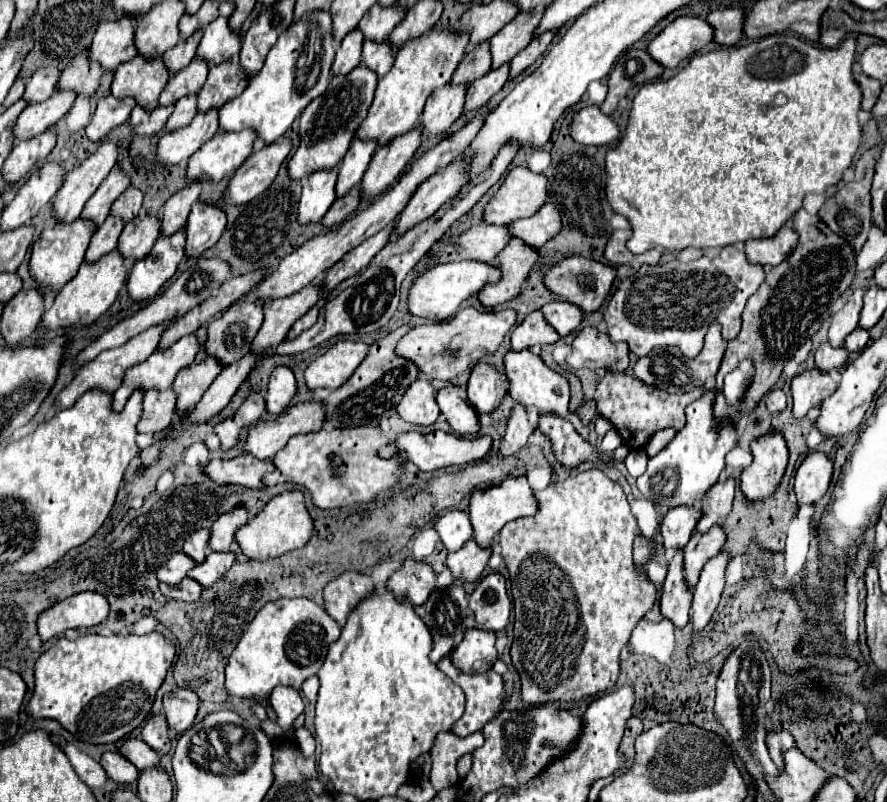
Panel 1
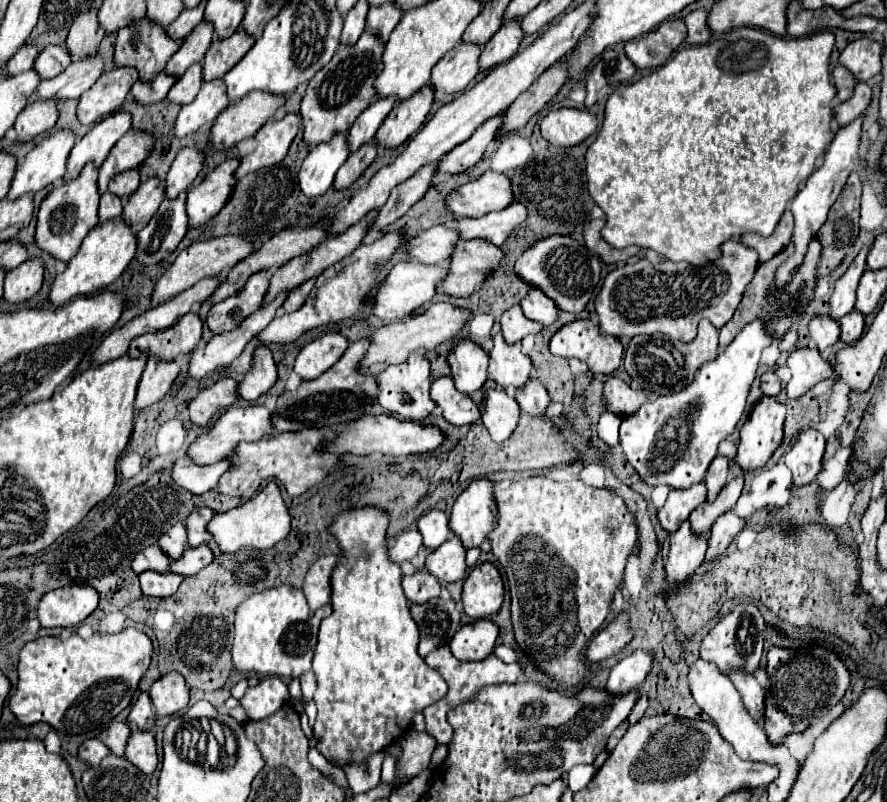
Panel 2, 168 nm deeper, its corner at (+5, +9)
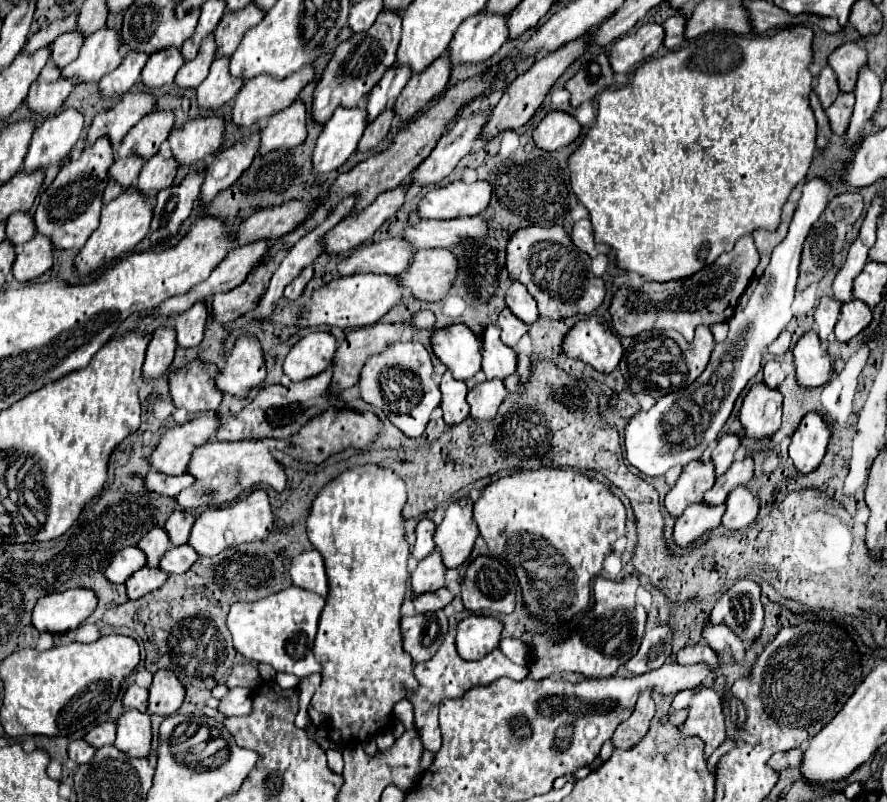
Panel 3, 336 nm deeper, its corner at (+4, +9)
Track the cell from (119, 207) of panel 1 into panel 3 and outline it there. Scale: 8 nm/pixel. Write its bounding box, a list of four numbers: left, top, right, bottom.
[110,157,144,189]

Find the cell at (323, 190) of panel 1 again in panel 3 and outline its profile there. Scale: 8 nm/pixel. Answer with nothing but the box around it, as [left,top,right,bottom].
[312,103,366,175]

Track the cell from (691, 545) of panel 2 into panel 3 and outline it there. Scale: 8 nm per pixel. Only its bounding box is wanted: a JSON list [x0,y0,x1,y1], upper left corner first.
[674,503,724,549]

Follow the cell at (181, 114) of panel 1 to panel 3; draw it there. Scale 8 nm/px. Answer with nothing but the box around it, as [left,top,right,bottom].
[174,35,214,89]

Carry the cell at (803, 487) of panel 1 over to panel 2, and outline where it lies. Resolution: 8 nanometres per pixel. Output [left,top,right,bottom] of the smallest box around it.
[785,429,825,487]

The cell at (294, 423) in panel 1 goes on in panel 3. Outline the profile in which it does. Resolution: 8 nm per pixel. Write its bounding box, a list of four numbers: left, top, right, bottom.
[150,417,222,475]

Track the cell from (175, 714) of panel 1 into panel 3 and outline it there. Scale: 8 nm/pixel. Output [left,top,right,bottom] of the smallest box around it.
[148,669,184,717]

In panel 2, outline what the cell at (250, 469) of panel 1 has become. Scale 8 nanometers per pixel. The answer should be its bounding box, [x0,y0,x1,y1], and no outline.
[171,457,229,495]

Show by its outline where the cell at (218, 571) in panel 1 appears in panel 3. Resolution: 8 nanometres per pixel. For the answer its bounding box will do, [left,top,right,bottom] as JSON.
[160,545,198,573]

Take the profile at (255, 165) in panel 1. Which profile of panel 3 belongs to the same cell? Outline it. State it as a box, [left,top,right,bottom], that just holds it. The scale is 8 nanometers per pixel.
[260,101,306,155]

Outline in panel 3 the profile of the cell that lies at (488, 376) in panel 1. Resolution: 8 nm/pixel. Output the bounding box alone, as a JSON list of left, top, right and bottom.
[432,325,482,381]

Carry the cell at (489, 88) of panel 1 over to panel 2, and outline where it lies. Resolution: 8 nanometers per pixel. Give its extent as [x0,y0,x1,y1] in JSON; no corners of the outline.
[481,19,525,71]

